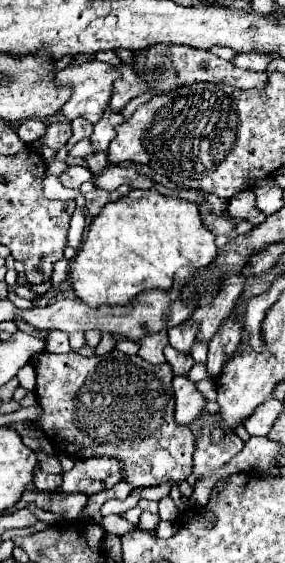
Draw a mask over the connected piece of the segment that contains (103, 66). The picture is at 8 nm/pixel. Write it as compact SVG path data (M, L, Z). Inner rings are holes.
M87 61L83 65L75 65L75 67L65 67L63 71L59 71L55 75L55 85L59 87L71 87L71 97L69 101L61 107L60 114L69 120L78 117L85 117L87 121L99 121L107 103L109 103L109 95L113 89L113 81L117 79L117 69L107 65L107 63L99 63L99 61Z

